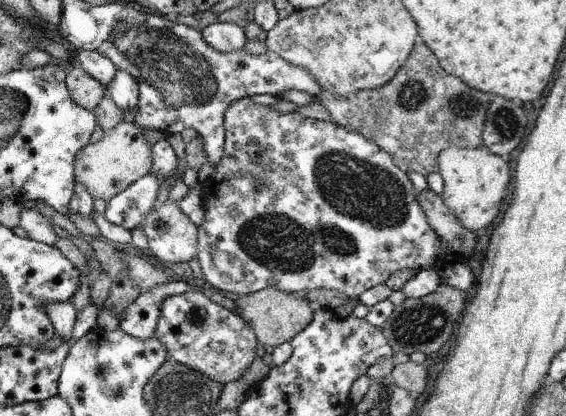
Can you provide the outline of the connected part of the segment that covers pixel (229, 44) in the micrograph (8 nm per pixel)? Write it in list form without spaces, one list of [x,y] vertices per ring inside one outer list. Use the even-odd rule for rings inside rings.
[[[233,23],[209,24],[201,33],[212,48],[223,53],[242,51],[248,41],[245,29]]]

